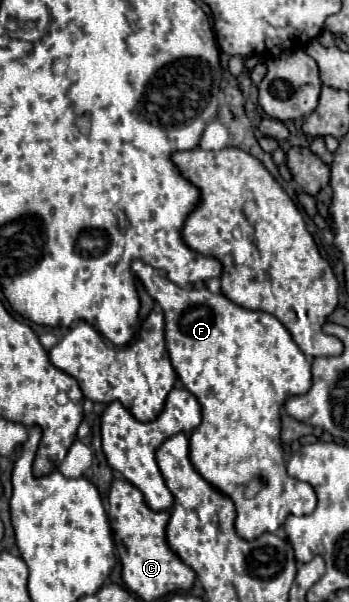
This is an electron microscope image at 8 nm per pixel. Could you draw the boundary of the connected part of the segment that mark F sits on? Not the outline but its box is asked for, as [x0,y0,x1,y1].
[131,259,317,541]

